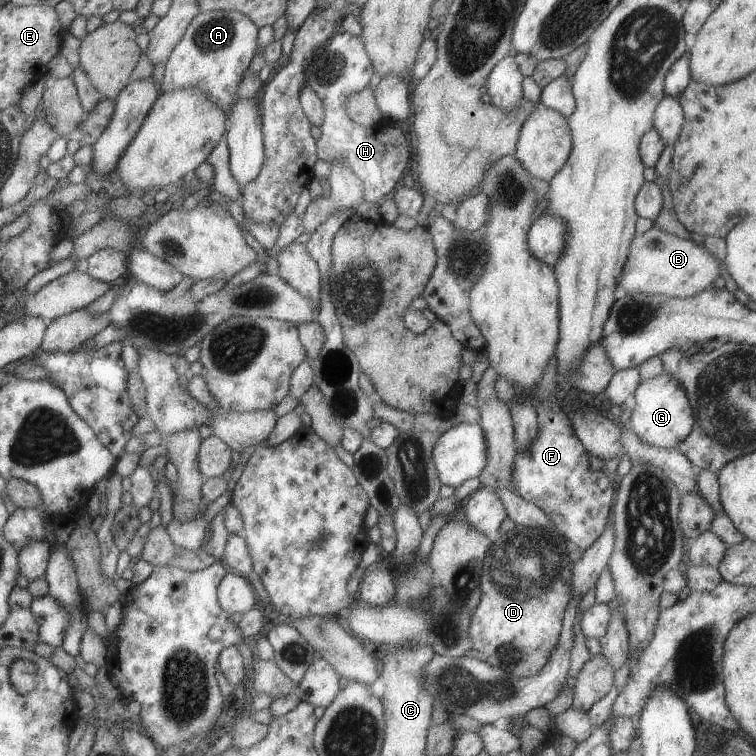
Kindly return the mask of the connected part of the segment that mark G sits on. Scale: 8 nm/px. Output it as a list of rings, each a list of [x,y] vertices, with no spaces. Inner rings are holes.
[[[662,372],[660,375],[644,379],[633,393],[635,402],[628,418],[627,426],[642,443],[662,449],[675,449],[678,442],[688,437],[693,428],[693,413],[681,383]]]

